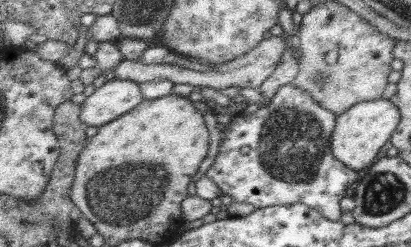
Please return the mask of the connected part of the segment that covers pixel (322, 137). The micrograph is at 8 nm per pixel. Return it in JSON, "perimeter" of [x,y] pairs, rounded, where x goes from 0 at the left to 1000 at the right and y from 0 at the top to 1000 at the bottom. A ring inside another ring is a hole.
{"perimeter":[[[706,336],[681,352],[655,429],[616,466],[589,474],[572,462],[557,502],[562,526],[538,543],[533,623],[499,700],[528,741],[540,785],[555,785],[572,818],[608,822],[623,842],[735,822],[769,846],[803,895],[827,895],[835,862],[825,814],[837,798],[839,765],[864,749],[873,709],[808,628],[803,567],[818,506],[815,462],[764,417],[747,377]]]}

